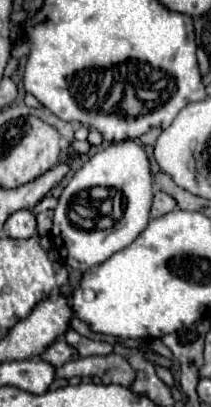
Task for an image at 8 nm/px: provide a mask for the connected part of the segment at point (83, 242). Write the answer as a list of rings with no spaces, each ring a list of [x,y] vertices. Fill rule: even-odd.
[[[121,141],[117,145],[109,145],[107,149],[97,151],[91,159],[87,159],[77,169],[73,179],[65,185],[65,189],[59,197],[59,203],[55,207],[55,213],[53,213],[53,227],[51,227],[49,239],[51,239],[53,247],[59,251],[61,259],[69,267],[73,267],[77,271],[87,271],[87,269],[107,261],[107,257],[111,257],[111,253],[117,253],[119,249],[123,249],[123,247],[131,245],[131,241],[135,241],[135,237],[147,227],[151,203],[153,203],[153,177],[151,177],[149,159],[147,159],[143,145],[139,145],[135,141]],[[93,187],[107,187],[107,189],[115,189],[117,193],[121,193],[123,217],[119,221],[115,221],[115,225],[109,229],[97,229],[95,225],[89,227],[89,223],[85,223],[85,219],[81,219],[71,209],[73,195],[77,195],[79,191],[89,191]]]

